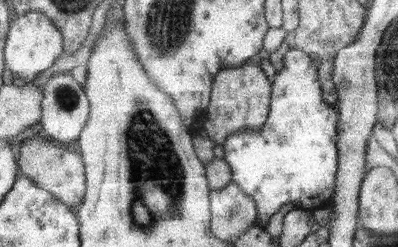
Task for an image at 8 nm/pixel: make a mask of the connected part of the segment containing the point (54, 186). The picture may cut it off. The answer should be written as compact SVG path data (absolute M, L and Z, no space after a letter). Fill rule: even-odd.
M50 138L45 139L29 139L23 149L21 149L21 157L18 159L20 171L22 174L29 176L39 187L45 188L47 191L53 192L57 199L69 206L79 207L85 199L88 190L88 180L86 179L86 165L84 156L75 153L70 146L64 146L52 141Z

